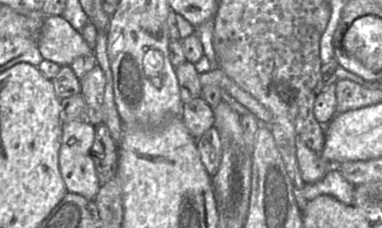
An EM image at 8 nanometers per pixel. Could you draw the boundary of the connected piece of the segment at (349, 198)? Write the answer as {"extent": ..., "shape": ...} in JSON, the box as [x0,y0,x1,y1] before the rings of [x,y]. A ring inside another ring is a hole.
{"extent":[303,167,355,205],"shape":[[[332,167],[326,176],[313,184],[305,184],[303,194],[308,201],[320,195],[330,195],[346,205],[353,205],[355,186],[348,182],[337,170]]]}

